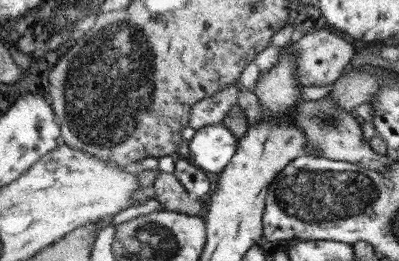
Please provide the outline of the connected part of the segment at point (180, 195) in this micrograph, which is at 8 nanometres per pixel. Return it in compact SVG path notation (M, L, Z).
M159 169L151 189L151 197L164 210L182 212L183 214L200 216L204 203L190 196L174 177L174 174Z

